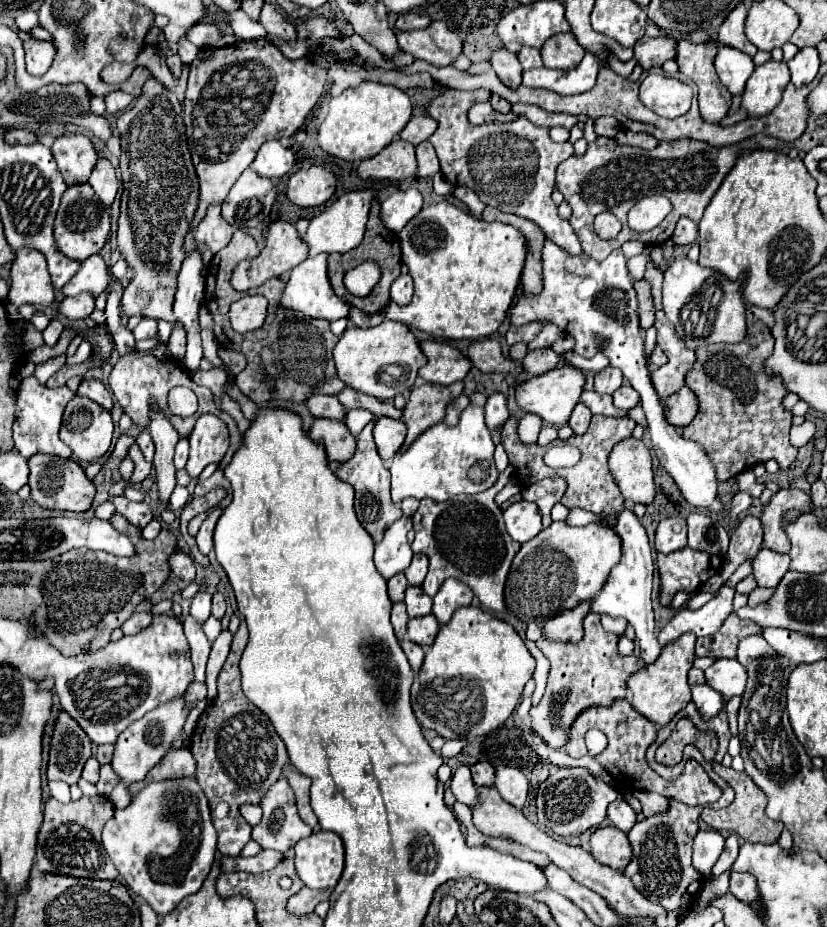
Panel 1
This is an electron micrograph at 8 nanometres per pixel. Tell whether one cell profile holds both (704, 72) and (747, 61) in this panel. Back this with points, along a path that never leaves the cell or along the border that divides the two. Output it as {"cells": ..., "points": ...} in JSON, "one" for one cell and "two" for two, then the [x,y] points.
{"cells":"two","points":[[711,42],[716,47],[716,54],[713,60],[716,73],[725,85],[725,88],[732,95]]}

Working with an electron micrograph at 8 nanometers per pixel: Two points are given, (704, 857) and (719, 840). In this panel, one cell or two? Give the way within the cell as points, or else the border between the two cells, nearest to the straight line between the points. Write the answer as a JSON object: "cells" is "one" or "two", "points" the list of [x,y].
{"cells":"one","points":[[713,850]]}

